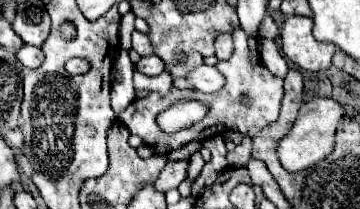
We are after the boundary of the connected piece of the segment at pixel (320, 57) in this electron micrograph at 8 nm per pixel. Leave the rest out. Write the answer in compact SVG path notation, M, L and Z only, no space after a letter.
M288 16L280 30L282 50L298 68L308 72L320 72L330 68L334 44L324 44L312 36L312 18Z

